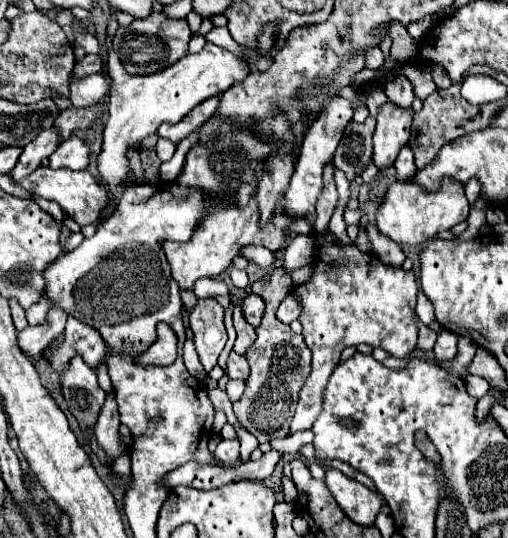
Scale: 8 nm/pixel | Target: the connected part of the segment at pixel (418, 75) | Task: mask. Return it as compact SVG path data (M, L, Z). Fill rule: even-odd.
M401 63L399 69L403 69L403 73L409 75L409 81L411 81L411 85L413 85L413 91L415 91L415 95L417 95L421 101L423 101L429 93L433 93L433 91L437 89L435 83L433 83L433 77L431 77L431 73L429 73L429 69L425 69L425 67L419 69L419 65L413 67L411 63Z

